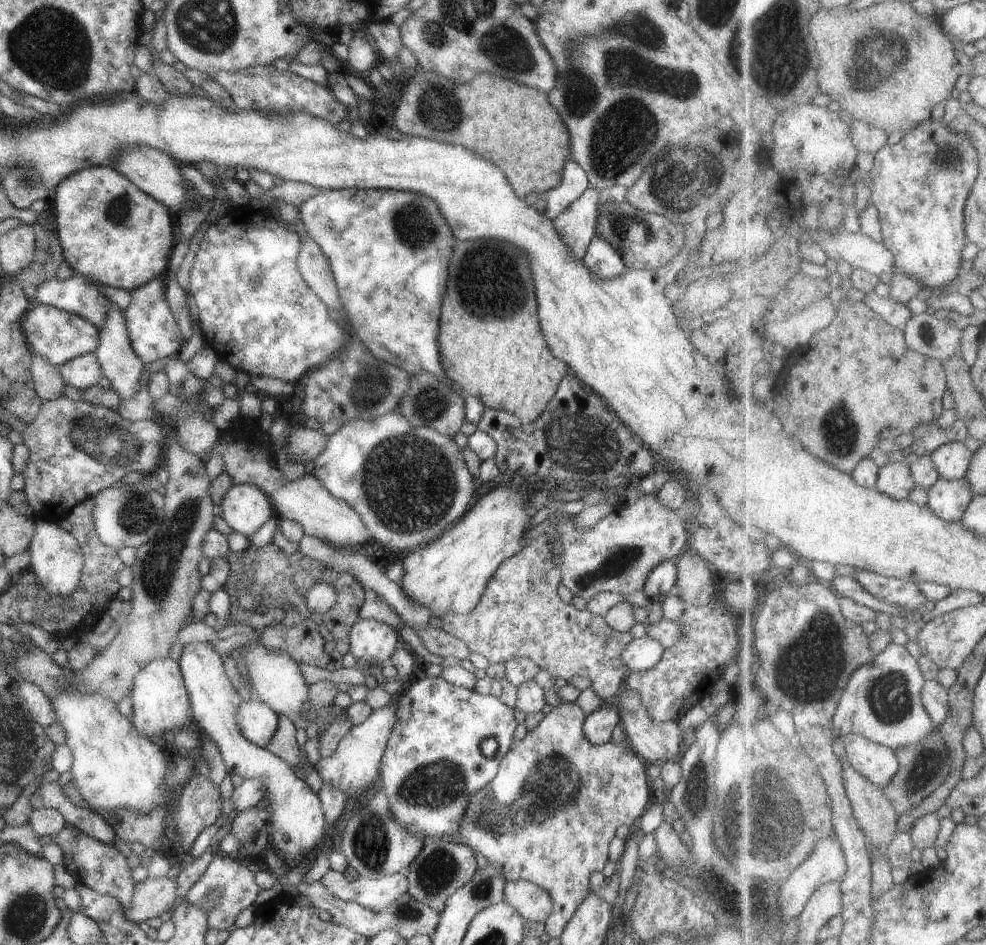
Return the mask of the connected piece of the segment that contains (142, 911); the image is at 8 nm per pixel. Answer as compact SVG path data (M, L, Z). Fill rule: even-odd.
M149 877L137 884L133 904L128 911L122 909L122 912L127 920L145 926L145 921L175 908L180 902L177 890L177 880L174 877Z

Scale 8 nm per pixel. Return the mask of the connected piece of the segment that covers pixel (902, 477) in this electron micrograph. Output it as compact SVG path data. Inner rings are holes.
M890 462L881 468L878 489L891 498L909 500L910 494L919 486L913 468L906 462Z

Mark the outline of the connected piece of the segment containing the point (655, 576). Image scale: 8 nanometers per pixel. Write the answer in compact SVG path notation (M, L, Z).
M674 559L659 563L648 575L643 587L645 597L659 601L674 592L677 582L677 566Z

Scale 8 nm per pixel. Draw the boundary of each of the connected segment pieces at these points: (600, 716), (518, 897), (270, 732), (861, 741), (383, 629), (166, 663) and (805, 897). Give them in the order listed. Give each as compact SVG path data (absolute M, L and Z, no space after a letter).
M604 705L598 711L587 716L583 732L586 739L594 745L610 743L614 728L620 725L621 714L616 707Z
M529 881L507 882L502 901L513 907L527 922L545 922L550 917L554 907L553 897L544 888Z
M257 695L242 700L237 714L237 726L241 734L254 745L265 748L278 729L278 715Z
M851 733L842 738L852 765L869 780L888 787L901 772L901 758L891 747Z
M361 617L350 630L349 653L359 662L366 679L366 687L375 689L378 682L367 672L370 665L382 665L389 661L397 646L401 644L400 634L373 617Z
M169 656L155 659L138 672L133 681L131 696L133 697L134 713L131 722L135 728L147 738L154 738L160 734L174 734L192 718L191 703L186 691L181 669L176 660Z
M829 837L823 839L816 848L816 851L808 862L804 862L796 874L790 878L788 884L784 884L782 888L782 896L784 896L784 912L788 916L788 920L800 916L804 910L808 907L811 899L815 896L815 893L827 883L833 881L844 881L849 872L849 858L845 852L845 846L838 837Z

